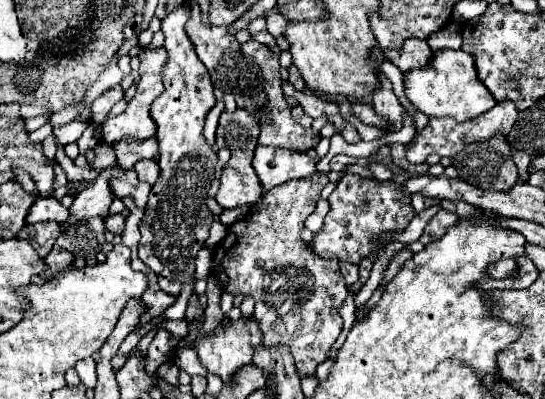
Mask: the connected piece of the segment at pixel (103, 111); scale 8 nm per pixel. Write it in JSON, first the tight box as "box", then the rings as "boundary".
{"box":[92,84,124,124],"boundary":[[[116,84],[116,86],[108,88],[104,94],[100,94],[100,96],[94,100],[94,104],[92,104],[92,112],[94,112],[94,114],[92,114],[92,122],[94,122],[94,124],[102,124],[102,122],[106,120],[106,114],[110,112],[110,108],[112,108],[116,102],[120,102],[122,96],[124,96],[124,90],[122,90],[120,84]]]}

